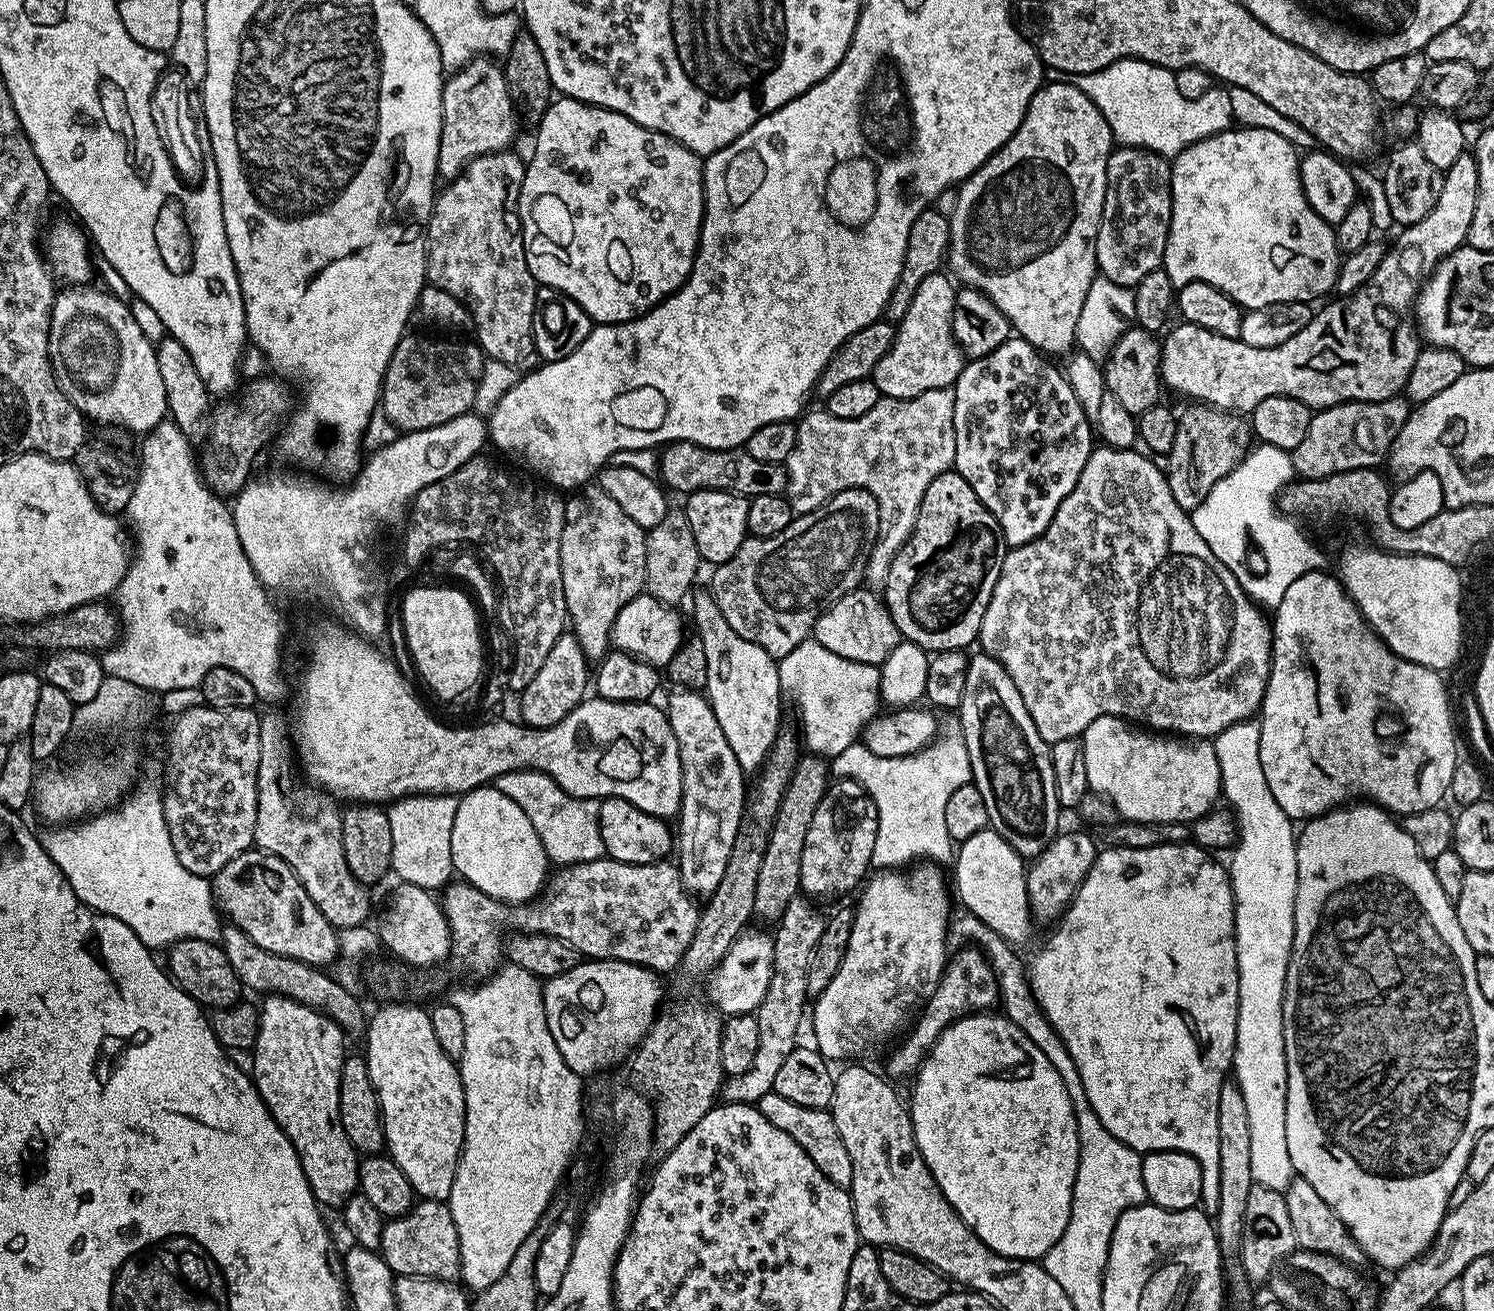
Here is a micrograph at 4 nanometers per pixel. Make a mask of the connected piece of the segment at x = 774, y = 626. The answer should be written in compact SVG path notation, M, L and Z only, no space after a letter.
M861 488L839 492L831 496L823 508L797 515L790 526L782 530L782 534L774 534L770 538L748 536L744 539L734 558L715 565L711 594L716 599L718 610L722 610L722 618L730 622L738 635L762 646L762 650L774 658L785 656L812 636L816 620L830 605L861 587L866 576L868 555L872 553L879 535L880 515L874 494Z

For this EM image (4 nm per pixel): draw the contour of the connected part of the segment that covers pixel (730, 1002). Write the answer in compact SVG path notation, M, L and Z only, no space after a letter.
M745 931L733 942L726 958L722 958L719 968L711 977L712 985L709 986L707 995L720 1015L725 1018L749 1015L760 1004L766 986L770 986L774 966L772 937L767 931L752 931Z

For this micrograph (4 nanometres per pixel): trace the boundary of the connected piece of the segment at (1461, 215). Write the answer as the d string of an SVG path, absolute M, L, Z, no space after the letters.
M1465 154L1454 161L1454 166L1450 166L1444 172L1444 181L1442 182L1442 198L1434 202L1434 210L1422 218L1422 222L1414 222L1399 229L1400 237L1393 242L1392 246L1385 251L1381 264L1370 279L1362 287L1347 298L1336 298L1333 304L1328 304L1324 309L1317 311L1312 317L1312 321L1306 326L1306 330L1298 330L1290 342L1282 342L1282 346L1273 348L1255 348L1246 346L1246 342L1231 340L1222 334L1214 334L1202 326L1194 326L1183 322L1177 323L1177 328L1169 327L1167 329L1168 337L1163 337L1160 345L1160 379L1165 389L1173 388L1176 392L1181 392L1184 396L1189 396L1189 401L1210 404L1213 408L1223 408L1226 412L1237 414L1250 414L1262 402L1262 398L1271 396L1289 396L1298 402L1302 402L1308 408L1319 410L1322 408L1332 408L1335 404L1345 404L1346 402L1382 402L1392 396L1401 395L1406 386L1406 378L1410 378L1410 370L1414 370L1414 362L1418 358L1422 347L1421 337L1418 335L1418 329L1411 319L1410 313L1413 311L1416 303L1416 295L1419 294L1421 286L1425 280L1432 275L1432 271L1440 265L1440 262L1449 256L1454 250L1465 247L1470 230L1470 222L1474 222L1474 206L1478 202L1478 168L1476 166L1476 157L1472 154Z

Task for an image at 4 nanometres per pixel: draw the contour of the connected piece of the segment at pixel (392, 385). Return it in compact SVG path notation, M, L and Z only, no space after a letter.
M405 334L390 358L384 375L384 385L380 387L378 408L382 415L401 433L442 426L442 422L450 422L465 415L472 408L486 359L484 349L479 343L471 343L460 344L455 348L444 340L431 340L428 336Z

